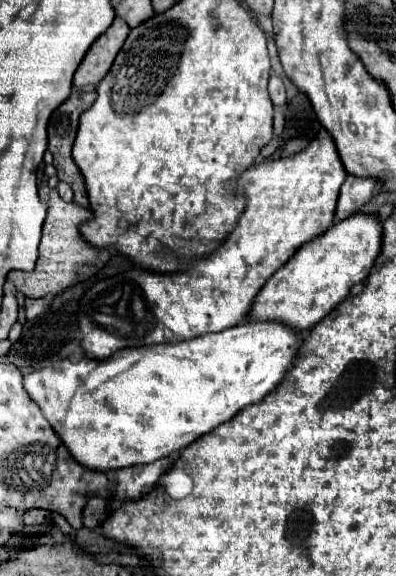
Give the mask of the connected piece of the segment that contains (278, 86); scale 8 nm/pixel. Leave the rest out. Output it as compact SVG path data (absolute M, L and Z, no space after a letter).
M271 75L271 79L269 79L269 95L271 95L271 101L275 107L285 105L285 87L277 75Z

